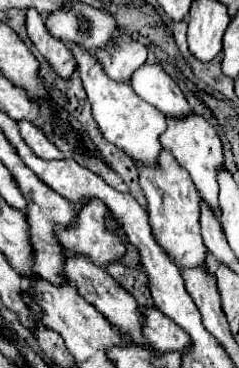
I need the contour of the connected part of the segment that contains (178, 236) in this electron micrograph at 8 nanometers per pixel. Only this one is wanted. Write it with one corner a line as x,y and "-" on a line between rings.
163,149
159,167
147,169
139,167
139,181
141,189
147,197
147,215
149,225
153,231
153,237
157,245
173,259
173,263
179,269
193,269
193,267
205,267
207,249
201,241
201,227
199,227
199,211
201,211
201,197
185,169
177,165
177,161

